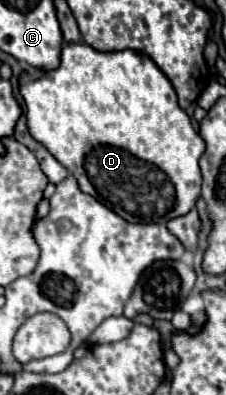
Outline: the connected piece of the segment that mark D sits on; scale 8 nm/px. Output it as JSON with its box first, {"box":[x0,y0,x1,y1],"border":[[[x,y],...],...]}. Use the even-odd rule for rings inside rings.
{"box":[20,44,206,224],"border":[[[66,44],[56,70],[40,72],[30,68],[22,74],[20,94],[26,102],[32,138],[44,144],[70,170],[82,192],[94,194],[98,202],[100,194],[108,194],[108,208],[120,218],[126,218],[126,222],[166,224],[170,218],[184,216],[196,208],[202,192],[200,158],[206,144],[192,128],[188,114],[178,106],[170,80],[146,54],[134,50],[98,52],[88,44]]]}

